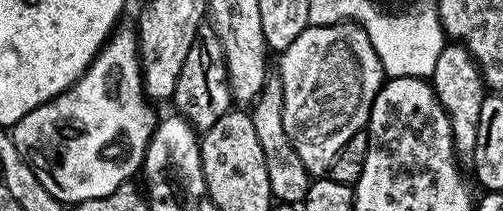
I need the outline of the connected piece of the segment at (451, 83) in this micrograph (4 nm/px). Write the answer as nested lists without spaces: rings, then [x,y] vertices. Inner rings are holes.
[[[447,44],[439,52],[439,60],[435,64],[435,72],[431,79],[433,90],[441,107],[449,113],[453,143],[462,159],[472,159],[475,152],[475,140],[479,136],[479,112],[483,112],[483,100],[487,97],[485,79],[477,61],[469,50],[460,44]]]

